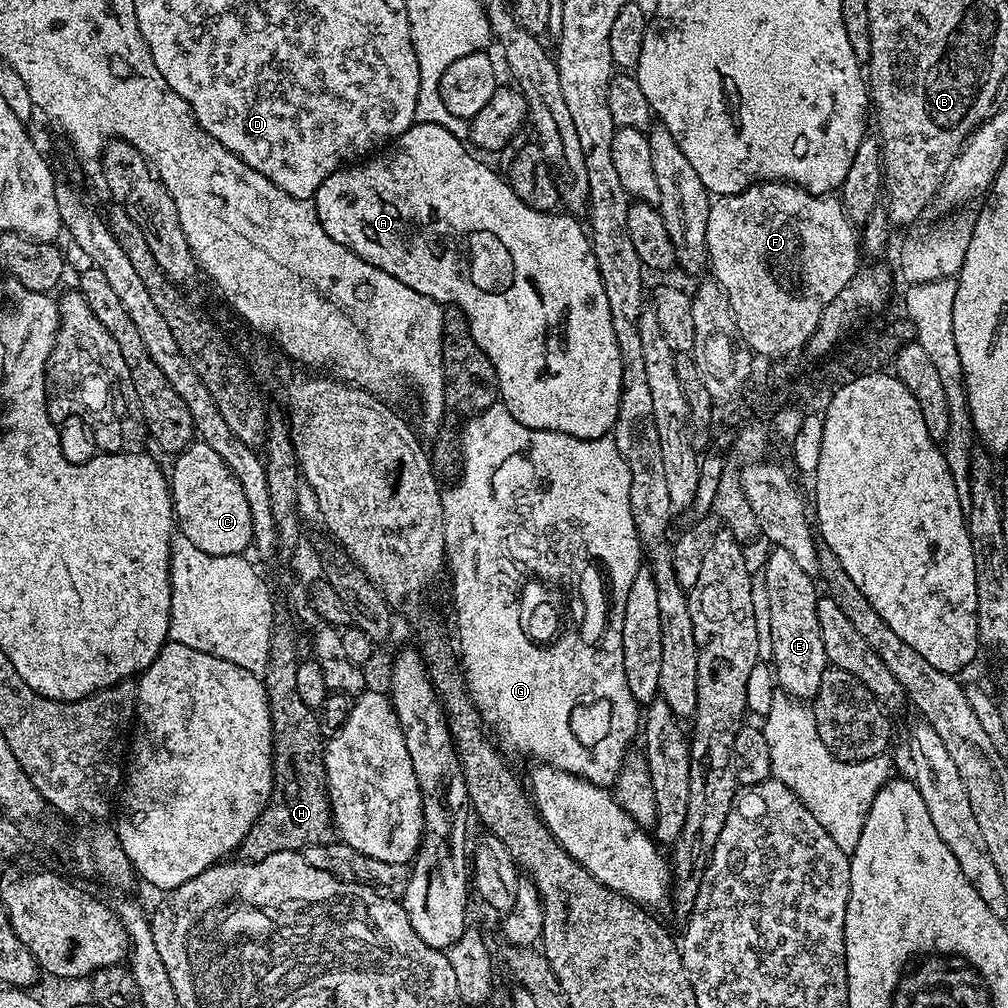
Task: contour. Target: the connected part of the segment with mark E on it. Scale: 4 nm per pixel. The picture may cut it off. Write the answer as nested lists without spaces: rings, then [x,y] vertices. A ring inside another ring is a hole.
[[[778,547],[764,560],[762,582],[770,602],[770,638],[772,639],[771,667],[775,683],[789,696],[801,702],[811,701],[822,686],[822,674],[830,666],[826,650],[822,650],[822,632],[818,630],[816,614],[817,581],[794,562],[794,557]]]

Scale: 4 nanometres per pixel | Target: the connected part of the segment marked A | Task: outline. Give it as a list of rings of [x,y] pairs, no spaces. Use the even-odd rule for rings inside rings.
[[[415,123],[407,128],[391,146],[377,151],[371,158],[351,166],[340,168],[322,186],[318,186],[314,197],[316,217],[342,246],[346,246],[356,256],[361,256],[375,268],[381,268],[386,274],[398,278],[410,290],[418,290],[426,298],[436,301],[441,306],[455,306],[466,314],[470,334],[474,334],[474,342],[482,346],[486,358],[496,371],[500,400],[503,407],[514,414],[518,422],[527,428],[537,428],[538,431],[556,431],[572,435],[578,439],[597,440],[609,435],[615,429],[618,418],[618,402],[622,394],[622,354],[618,350],[618,338],[614,338],[614,322],[610,322],[610,305],[606,303],[606,289],[602,287],[602,274],[598,270],[598,262],[594,258],[592,241],[585,225],[579,224],[577,217],[572,214],[559,216],[559,211],[543,212],[534,210],[514,194],[507,179],[500,176],[488,164],[483,164],[476,156],[468,153],[469,145],[458,139],[450,130],[433,124]]]

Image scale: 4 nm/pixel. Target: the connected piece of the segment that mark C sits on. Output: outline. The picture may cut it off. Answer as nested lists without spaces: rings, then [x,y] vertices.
[[[192,442],[187,445],[182,452],[175,457],[170,468],[170,487],[172,489],[172,511],[175,523],[178,525],[179,535],[190,538],[198,550],[206,550],[206,554],[215,556],[239,556],[247,553],[247,548],[252,544],[252,523],[250,522],[250,505],[246,503],[246,494],[242,494],[242,486],[234,474],[202,442]]]

